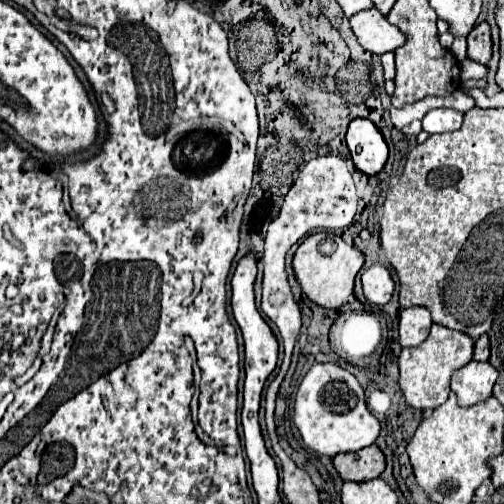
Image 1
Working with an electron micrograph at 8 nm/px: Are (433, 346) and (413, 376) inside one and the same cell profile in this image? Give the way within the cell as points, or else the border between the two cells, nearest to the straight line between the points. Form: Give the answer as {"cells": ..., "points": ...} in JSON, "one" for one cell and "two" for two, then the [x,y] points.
{"cells":"one","points":[[429,364]]}

